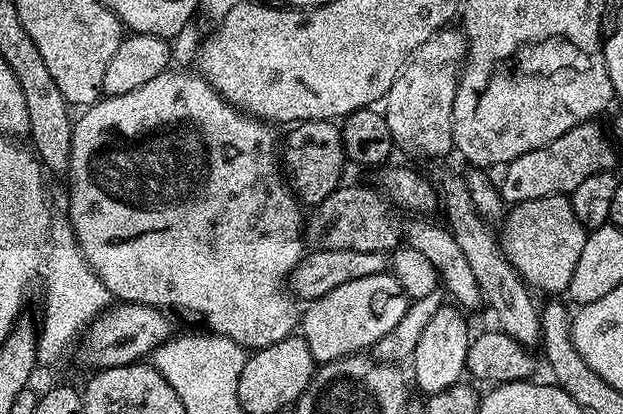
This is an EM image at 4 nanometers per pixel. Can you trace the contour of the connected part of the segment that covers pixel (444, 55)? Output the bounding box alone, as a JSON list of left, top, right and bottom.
[383,26,467,156]

